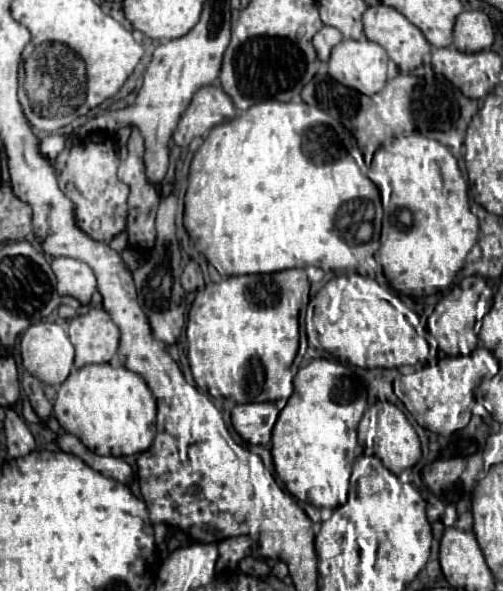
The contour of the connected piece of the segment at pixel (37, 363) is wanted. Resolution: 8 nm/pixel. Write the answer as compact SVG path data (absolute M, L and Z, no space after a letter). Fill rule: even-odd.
M54 322L32 324L24 332L20 346L22 346L24 368L34 378L38 378L40 382L44 382L48 386L58 386L58 384L62 384L68 378L68 374L72 370L72 364L74 364L74 346L70 344L68 334L66 334L66 330L60 324L54 324Z

